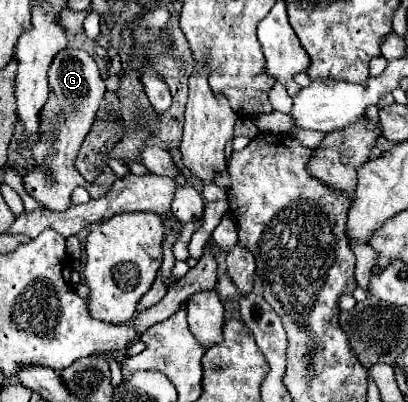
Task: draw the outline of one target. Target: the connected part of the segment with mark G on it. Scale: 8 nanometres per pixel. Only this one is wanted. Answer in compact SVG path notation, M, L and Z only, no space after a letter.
M61 50L49 68L49 100L41 110L39 142L33 146L33 156L37 160L35 170L31 170L23 182L27 194L45 204L49 210L65 210L71 206L71 192L77 186L85 186L85 180L75 170L73 160L85 140L87 132L95 122L95 114L105 94L105 82L97 68L95 58L85 50Z

